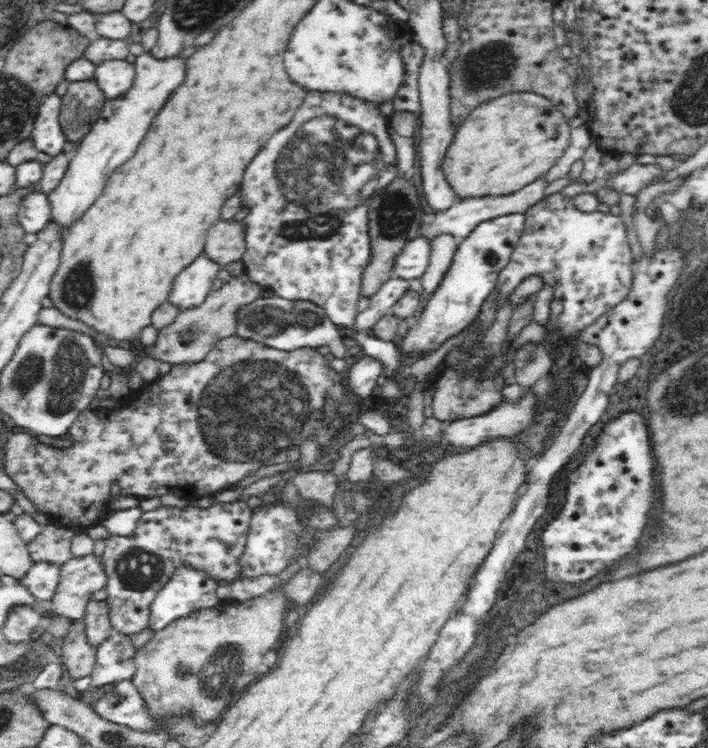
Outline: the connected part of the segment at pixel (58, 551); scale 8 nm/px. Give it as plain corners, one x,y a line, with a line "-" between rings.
52,521
41,526
40,532
27,543
34,562
51,562
62,565
72,557
72,538
76,530

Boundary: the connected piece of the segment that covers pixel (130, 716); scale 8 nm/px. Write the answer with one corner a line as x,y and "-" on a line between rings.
131,680
113,683
112,690
102,694
91,709
109,725
128,726
135,730
150,732
155,727
147,711
143,710
143,698

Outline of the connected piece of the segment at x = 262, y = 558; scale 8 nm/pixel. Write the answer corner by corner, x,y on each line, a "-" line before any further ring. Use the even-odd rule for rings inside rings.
317,504
315,516
308,520
306,528
301,528
299,516
294,509
282,505
262,506
255,509
250,522
248,544
242,554
242,577
254,578
260,574
280,574
279,572
296,557
305,558
305,544
311,539
311,534
316,529
338,527
338,518
333,511
326,511

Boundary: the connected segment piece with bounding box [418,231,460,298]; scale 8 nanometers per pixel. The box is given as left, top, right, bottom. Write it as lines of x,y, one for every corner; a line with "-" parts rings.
446,231
438,233
433,239
430,241
430,262
425,267
424,274
418,279
422,284
422,290
424,290
423,298
429,298
438,290
460,243
456,235

